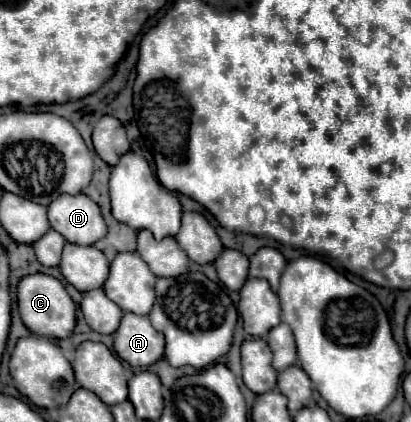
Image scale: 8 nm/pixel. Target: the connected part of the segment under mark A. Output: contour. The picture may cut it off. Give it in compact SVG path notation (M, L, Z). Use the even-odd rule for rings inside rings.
M127 312L113 334L113 348L133 368L145 368L163 358L165 338L151 326L147 316Z

